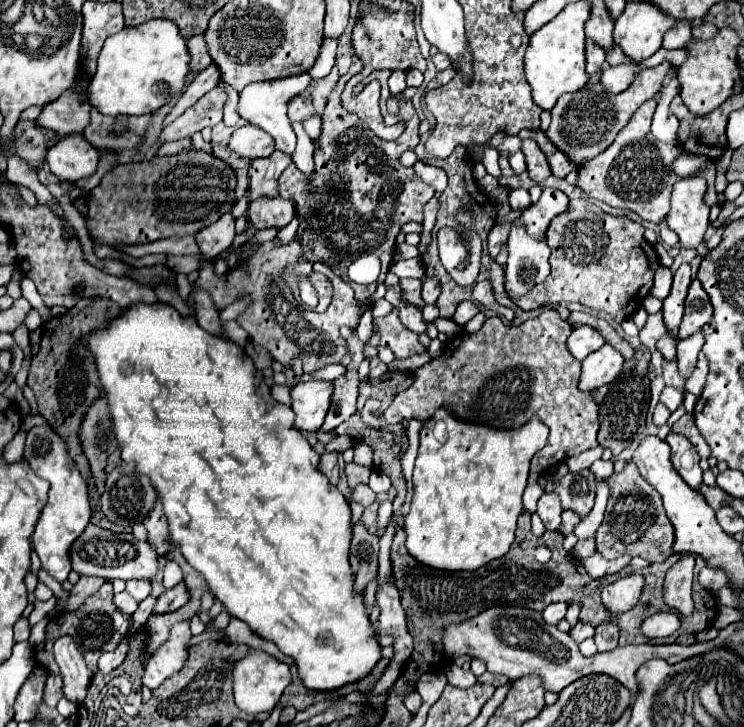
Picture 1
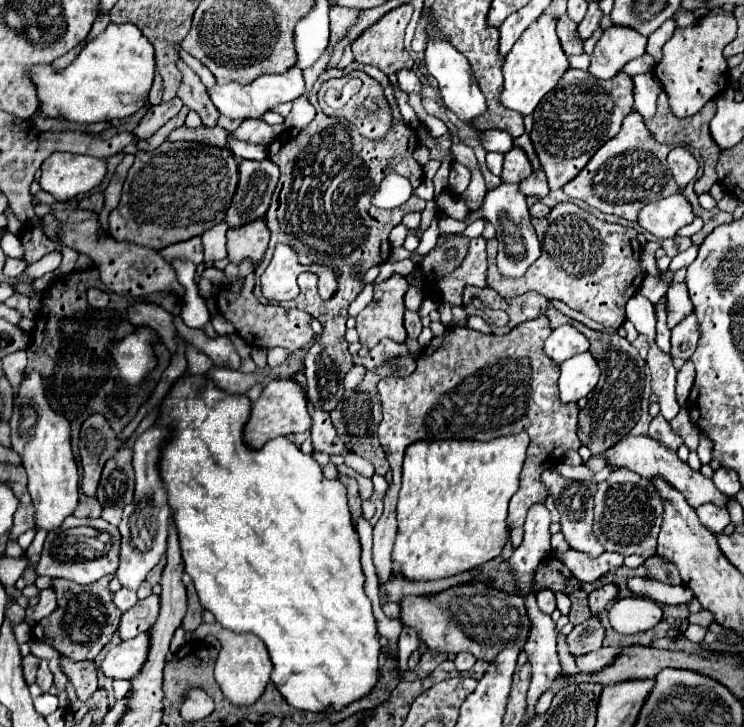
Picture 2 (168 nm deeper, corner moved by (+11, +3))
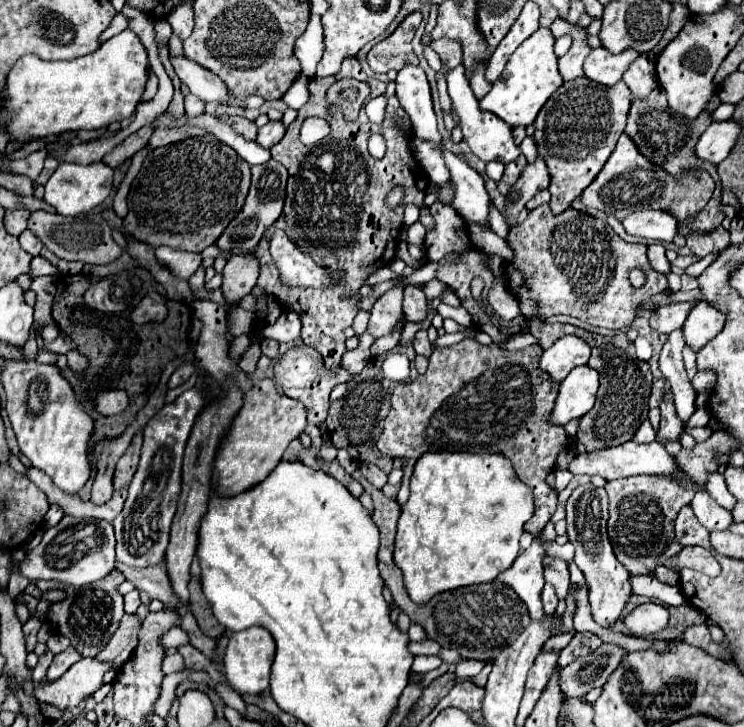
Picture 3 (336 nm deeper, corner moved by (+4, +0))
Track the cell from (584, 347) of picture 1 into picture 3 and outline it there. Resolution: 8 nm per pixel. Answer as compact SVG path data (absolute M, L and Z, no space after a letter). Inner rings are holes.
M566 334L558 338L548 350L544 350L540 358L540 368L548 372L556 382L562 382L572 368L586 364L588 358L590 346L582 338Z

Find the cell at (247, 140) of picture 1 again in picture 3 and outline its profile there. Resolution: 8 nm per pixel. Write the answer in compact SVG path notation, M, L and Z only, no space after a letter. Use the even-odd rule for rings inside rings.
M268 122L266 126L258 128L258 136L256 142L264 148L272 148L274 144L278 144L286 134L286 128L282 126L282 122Z

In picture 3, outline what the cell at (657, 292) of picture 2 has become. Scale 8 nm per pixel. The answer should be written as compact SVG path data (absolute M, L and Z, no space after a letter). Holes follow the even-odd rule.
M715 250L699 261L693 263L685 270L685 274L697 278L712 263L712 260L720 254L720 252L722 251Z

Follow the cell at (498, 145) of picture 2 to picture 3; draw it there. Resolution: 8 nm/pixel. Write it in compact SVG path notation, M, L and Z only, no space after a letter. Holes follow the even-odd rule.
M460 64L458 68L452 68L448 72L448 94L454 102L454 112L458 114L460 122L462 122L462 132L464 132L464 140L468 142L470 150L484 162L490 162L490 160L500 160L504 164L516 160L520 156L520 150L512 138L512 128L500 120L496 114L492 112L486 112L486 110L480 110L480 100L474 96L472 88L470 88L470 82L466 78L466 70L464 66Z

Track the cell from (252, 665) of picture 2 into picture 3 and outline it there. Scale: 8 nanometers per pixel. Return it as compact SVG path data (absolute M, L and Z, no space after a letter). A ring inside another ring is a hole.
M252 626L248 630L240 630L230 634L226 656L224 656L224 674L234 690L242 694L260 694L268 688L270 680L270 666L274 662L274 638L268 630L260 626Z

